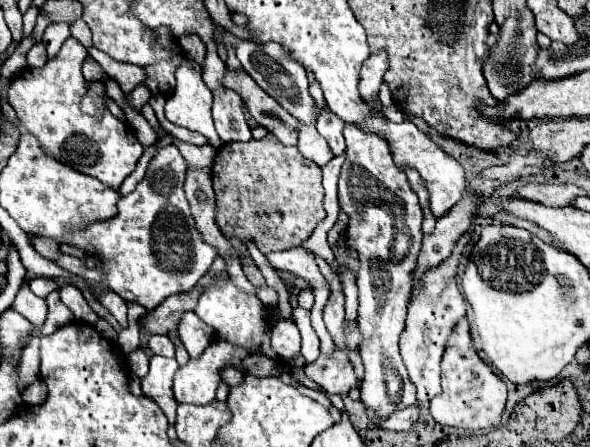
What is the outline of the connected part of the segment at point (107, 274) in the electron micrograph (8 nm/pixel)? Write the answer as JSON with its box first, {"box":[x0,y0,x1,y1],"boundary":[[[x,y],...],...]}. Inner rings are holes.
{"box":[58,145,218,311],"boundary":[[[174,145],[160,149],[152,157],[146,175],[136,185],[136,189],[132,193],[120,197],[120,201],[116,203],[118,213],[114,217],[110,217],[106,221],[88,223],[82,229],[70,227],[64,231],[64,235],[58,243],[78,247],[84,251],[84,255],[98,255],[96,269],[100,269],[104,275],[102,283],[108,289],[112,289],[114,293],[118,293],[124,301],[140,303],[148,311],[158,307],[158,303],[162,303],[170,295],[178,295],[178,293],[186,293],[186,291],[194,289],[194,285],[200,281],[200,277],[204,277],[210,271],[210,265],[216,259],[218,251],[212,245],[208,245],[202,239],[202,233],[196,229],[188,199],[182,189],[186,169],[188,167],[186,167],[184,157],[180,155],[180,151]]]}

